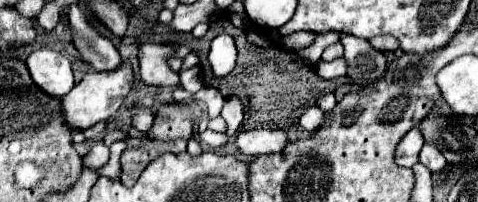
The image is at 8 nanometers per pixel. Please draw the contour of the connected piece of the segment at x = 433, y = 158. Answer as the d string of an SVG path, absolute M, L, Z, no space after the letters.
M423 145L421 153L419 153L419 161L431 171L431 173L441 173L447 165L445 157L441 155L441 151L435 145Z

